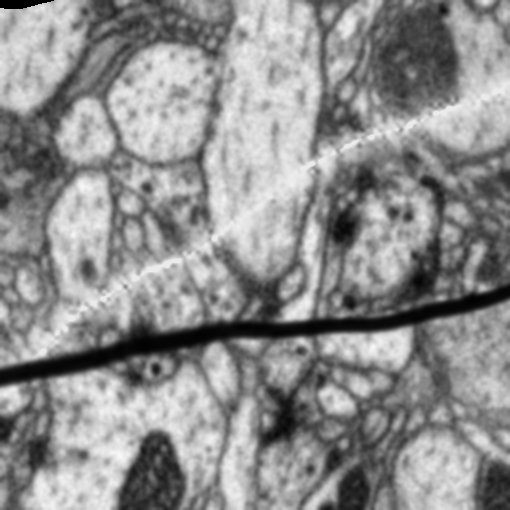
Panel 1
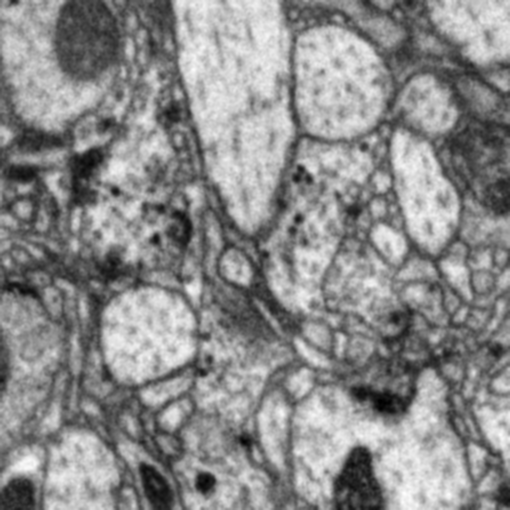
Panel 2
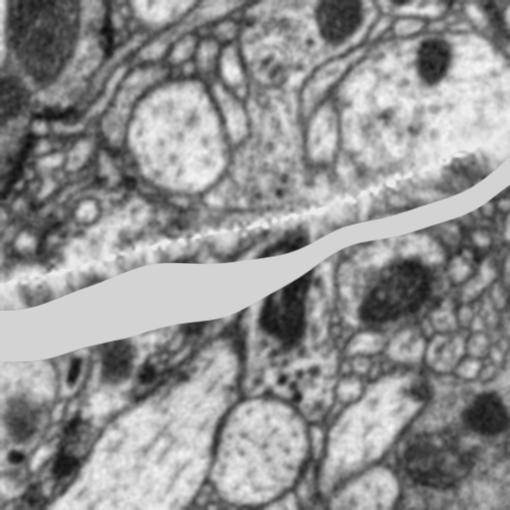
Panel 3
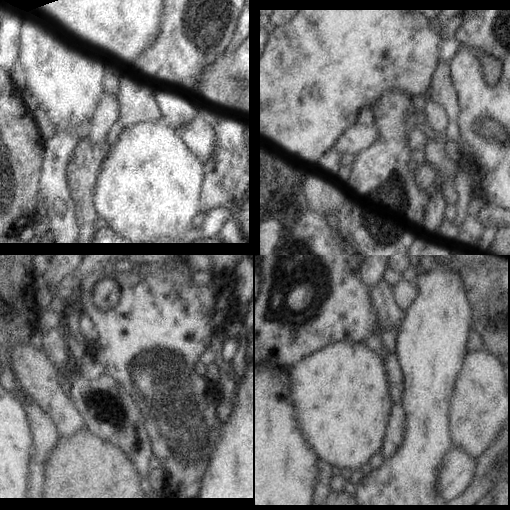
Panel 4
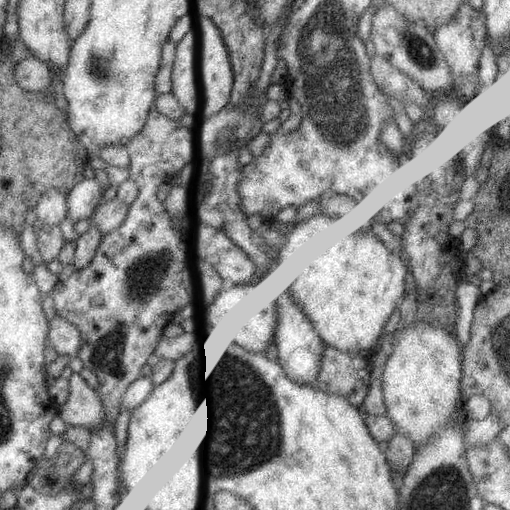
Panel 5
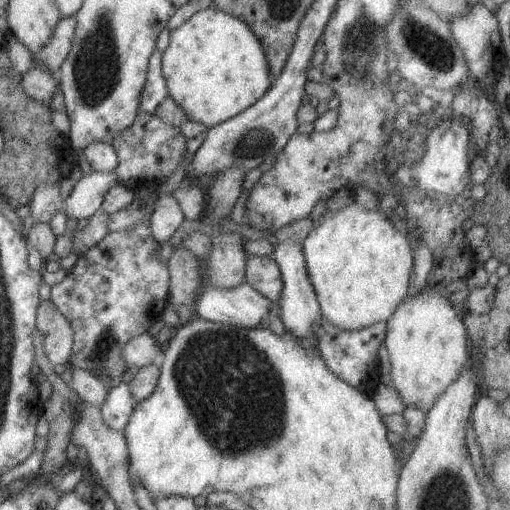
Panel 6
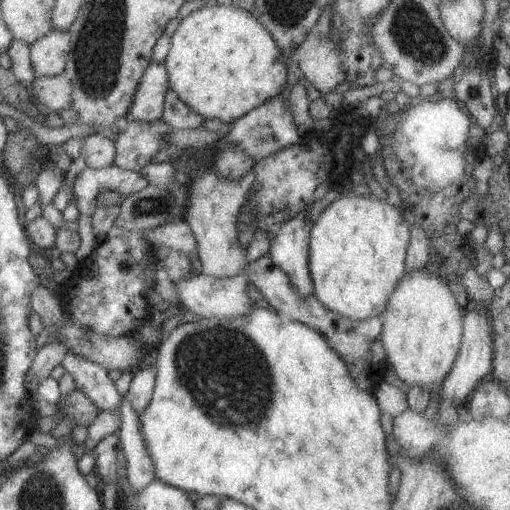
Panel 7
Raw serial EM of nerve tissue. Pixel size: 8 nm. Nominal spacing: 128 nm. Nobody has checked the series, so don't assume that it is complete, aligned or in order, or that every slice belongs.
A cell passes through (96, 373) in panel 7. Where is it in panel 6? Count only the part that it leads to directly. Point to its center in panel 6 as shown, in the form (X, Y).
(87, 387)

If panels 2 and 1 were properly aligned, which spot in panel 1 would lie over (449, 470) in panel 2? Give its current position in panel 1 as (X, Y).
(64, 450)

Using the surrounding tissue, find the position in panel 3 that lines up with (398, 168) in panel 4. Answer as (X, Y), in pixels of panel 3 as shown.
(448, 247)

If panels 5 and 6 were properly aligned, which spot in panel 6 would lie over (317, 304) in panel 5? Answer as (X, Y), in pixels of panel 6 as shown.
(325, 299)

